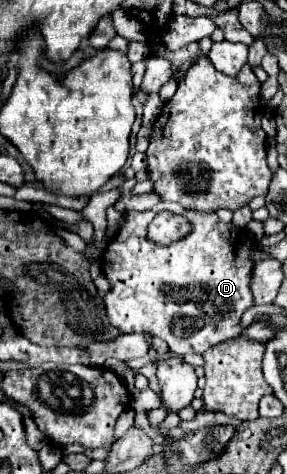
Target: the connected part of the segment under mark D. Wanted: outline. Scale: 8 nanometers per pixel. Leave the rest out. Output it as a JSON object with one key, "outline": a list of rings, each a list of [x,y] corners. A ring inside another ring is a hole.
{"outline":[[[159,201],[151,211],[129,211],[127,215],[129,217],[125,225],[109,241],[101,261],[103,273],[113,285],[113,289],[105,295],[105,307],[111,325],[115,325],[123,333],[151,333],[153,337],[161,337],[163,341],[167,341],[169,349],[175,355],[205,353],[209,347],[241,335],[241,315],[253,305],[253,293],[249,285],[255,265],[253,251],[257,245],[253,243],[253,239],[249,239],[249,235],[245,235],[245,229],[239,229],[233,223],[219,221],[215,213],[191,211],[173,201]],[[161,211],[171,211],[187,217],[193,223],[191,235],[169,247],[147,241],[147,225]]]}

